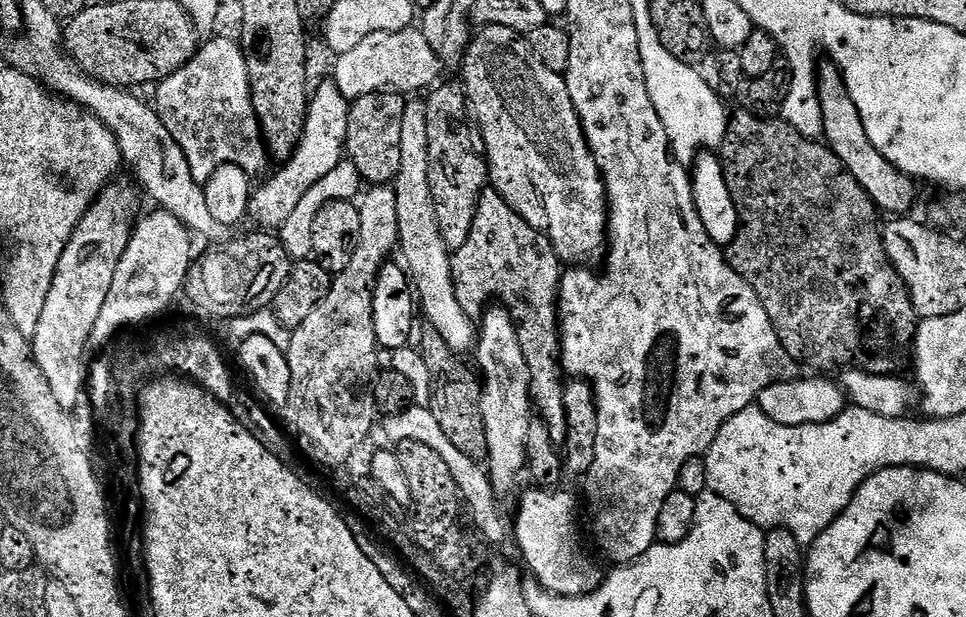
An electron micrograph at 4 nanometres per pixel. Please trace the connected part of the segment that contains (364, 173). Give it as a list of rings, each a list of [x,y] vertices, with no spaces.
[[[375,92],[351,101],[346,134],[347,159],[357,167],[363,183],[368,186],[392,184],[402,166],[402,114],[405,97],[401,93]]]

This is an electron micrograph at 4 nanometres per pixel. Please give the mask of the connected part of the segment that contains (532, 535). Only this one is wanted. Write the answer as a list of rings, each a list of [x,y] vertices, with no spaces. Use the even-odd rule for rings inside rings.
[[[536,486],[533,492],[528,492],[521,498],[520,505],[516,508],[514,544],[516,540],[521,558],[528,563],[527,571],[547,592],[552,592],[555,596],[588,596],[600,587],[602,571],[580,545],[580,532],[576,529],[576,500],[568,492],[547,492],[544,488],[547,487]]]

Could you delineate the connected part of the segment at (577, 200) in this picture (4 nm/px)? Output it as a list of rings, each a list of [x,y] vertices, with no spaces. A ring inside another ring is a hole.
[[[485,24],[479,31],[464,50],[462,87],[482,141],[491,187],[502,194],[508,205],[522,214],[534,230],[550,238],[560,261],[588,262],[591,256],[599,252],[601,255],[606,248],[608,191],[584,137],[574,102],[570,102],[570,90],[564,77],[554,70],[546,70],[546,66],[534,58],[527,39],[521,33],[493,24]]]

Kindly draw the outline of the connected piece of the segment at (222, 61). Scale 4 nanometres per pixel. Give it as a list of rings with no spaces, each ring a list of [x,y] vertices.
[[[217,35],[197,47],[196,52],[174,74],[170,74],[164,80],[155,85],[156,100],[154,107],[156,113],[162,118],[166,130],[182,146],[182,154],[186,154],[186,162],[190,162],[190,170],[194,178],[202,186],[218,170],[218,166],[233,164],[242,171],[248,173],[249,177],[256,178],[259,172],[269,171],[270,157],[268,148],[264,144],[264,135],[260,132],[260,123],[254,110],[252,101],[252,83],[250,74],[246,70],[246,58],[244,50],[235,39],[227,40],[226,37]]]

